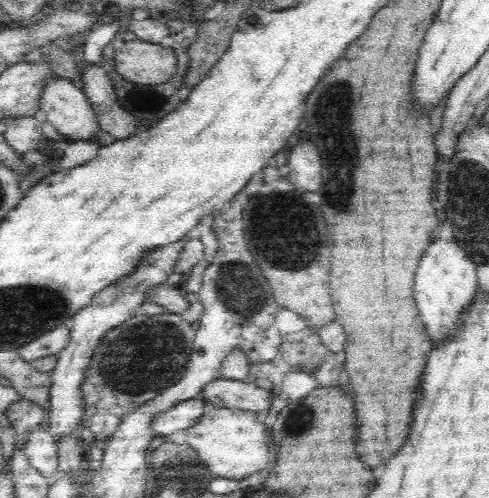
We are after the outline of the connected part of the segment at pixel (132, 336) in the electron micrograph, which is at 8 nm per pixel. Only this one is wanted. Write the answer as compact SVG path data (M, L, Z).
M139 308L118 328L108 330L96 346L84 372L84 382L80 383L84 403L82 428L88 428L95 440L107 441L124 417L176 384L186 374L195 332L179 314L164 311L148 316Z

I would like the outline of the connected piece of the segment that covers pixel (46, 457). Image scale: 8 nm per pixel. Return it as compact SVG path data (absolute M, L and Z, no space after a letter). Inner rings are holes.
M46 428L31 431L24 443L23 453L28 463L47 480L52 481L58 472L59 454L56 440Z

